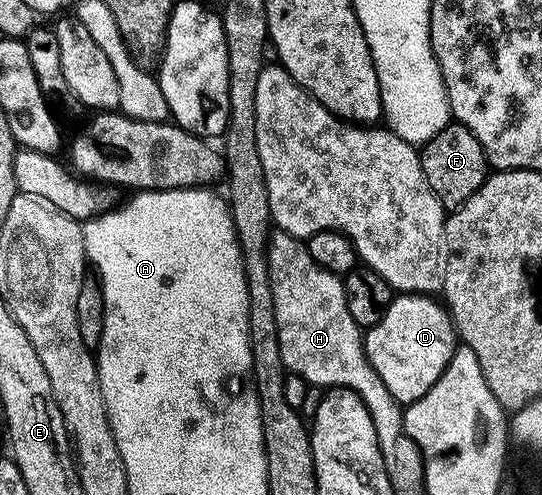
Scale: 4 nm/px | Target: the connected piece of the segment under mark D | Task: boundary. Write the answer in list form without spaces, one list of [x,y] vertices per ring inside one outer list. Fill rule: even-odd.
[[[398,295],[393,305],[387,310],[385,317],[379,322],[379,326],[368,329],[364,333],[365,353],[369,359],[369,365],[379,374],[383,380],[383,386],[391,390],[391,398],[395,398],[402,406],[408,406],[419,402],[443,378],[451,358],[459,347],[457,329],[453,326],[453,317],[444,303],[428,296]]]

